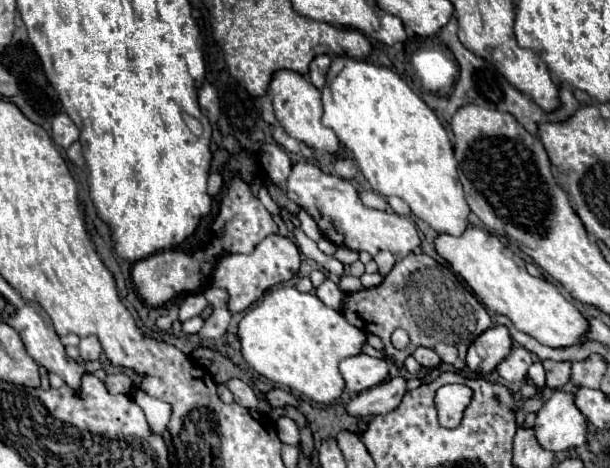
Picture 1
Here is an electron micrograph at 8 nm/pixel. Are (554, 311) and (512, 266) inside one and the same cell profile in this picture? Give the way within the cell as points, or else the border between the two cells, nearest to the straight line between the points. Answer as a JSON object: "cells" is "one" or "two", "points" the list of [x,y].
{"cells":"one","points":[[512,293]]}

